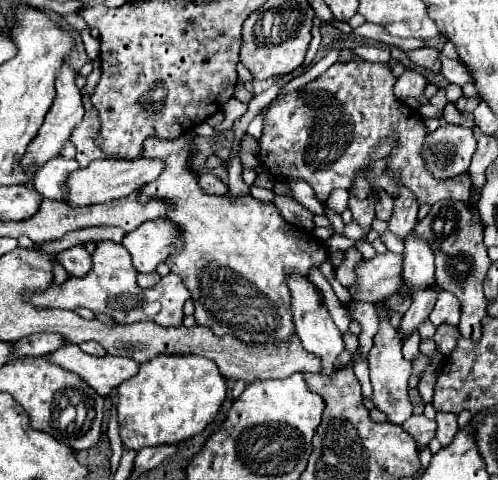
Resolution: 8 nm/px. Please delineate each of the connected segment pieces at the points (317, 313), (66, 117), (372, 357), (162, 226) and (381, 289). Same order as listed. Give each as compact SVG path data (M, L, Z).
M291 276L289 278L289 288L291 288L291 314L293 314L293 322L295 322L295 328L297 328L297 336L301 338L303 348L309 354L315 354L317 358L321 358L321 366L323 366L321 374L323 376L335 374L335 370L337 370L335 364L339 360L339 354L345 350L341 332L333 324L329 312L321 306L319 292L315 290L315 286L311 286L311 282L307 282L301 276Z
M63 66L61 72L57 74L57 96L53 100L51 110L45 116L43 126L39 128L39 134L33 138L31 146L27 148L27 158L23 158L23 170L27 170L27 166L31 166L31 162L35 162L35 172L43 166L43 162L49 162L53 156L61 156L61 148L63 142L69 140L73 128L83 120L83 104L81 104L81 92L75 86L75 72L69 66Z
M377 308L377 310L379 310L381 326L379 326L379 332L375 334L375 344L367 356L371 386L373 386L373 404L375 404L375 408L379 408L387 416L387 422L399 424L399 422L405 422L407 418L413 416L413 406L411 406L411 400L407 394L407 380L411 374L411 362L403 360L403 354L401 354L403 340L399 336L399 332L389 324L387 312L383 308Z
M157 218L125 234L121 244L129 250L137 272L153 272L171 254L179 254L183 232L169 218Z
M385 252L373 260L361 260L355 268L357 286L349 288L353 300L377 302L385 300L401 288L403 256Z

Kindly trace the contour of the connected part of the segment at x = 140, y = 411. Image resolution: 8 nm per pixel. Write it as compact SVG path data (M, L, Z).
M159 354L151 362L139 366L139 374L129 378L117 388L119 402L119 424L121 424L121 440L127 448L141 450L145 446L159 446L159 444L177 444L199 434L207 424L211 424L225 400L227 394L227 380L219 374L217 366L203 358L201 354Z

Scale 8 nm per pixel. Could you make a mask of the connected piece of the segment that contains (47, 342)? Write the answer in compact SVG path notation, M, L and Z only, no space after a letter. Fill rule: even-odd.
M31 334L15 342L15 354L29 354L29 356L45 356L69 342L63 342L61 334Z

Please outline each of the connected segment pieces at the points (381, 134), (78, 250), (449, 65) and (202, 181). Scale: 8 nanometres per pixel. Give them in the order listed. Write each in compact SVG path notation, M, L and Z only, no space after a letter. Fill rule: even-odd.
M355 58L349 64L341 64L341 62L333 64L317 80L287 94L285 98L273 100L269 106L269 112L265 116L263 134L259 138L261 166L265 166L269 170L271 178L305 180L315 190L315 198L321 204L327 202L329 194L335 188L351 188L355 184L357 176L365 178L373 190L385 190L391 198L395 194L399 194L399 186L405 186L415 194L419 206L423 206L423 204L433 206L435 202L445 200L445 198L467 202L469 188L471 188L471 178L467 172L463 172L455 178L449 178L449 180L437 180L427 170L427 164L423 162L423 156L421 156L427 128L423 124L423 118L417 114L417 110L405 106L401 100L397 100L393 96L393 84L395 84L395 76L391 74L391 70L385 64L373 64L373 62ZM385 138L391 138L395 142L395 146L389 154L389 162L383 168L381 176L375 176L371 172L371 166L375 164L373 152L379 146L379 142Z
M83 244L61 250L57 254L57 262L73 276L85 276L91 270L91 256L87 254Z
M439 52L439 59L442 63L442 75L450 82L463 86L466 83L474 83L474 79L466 70L463 63L459 60L453 60Z
M199 178L199 188L209 194L223 194L223 182L219 178Z

